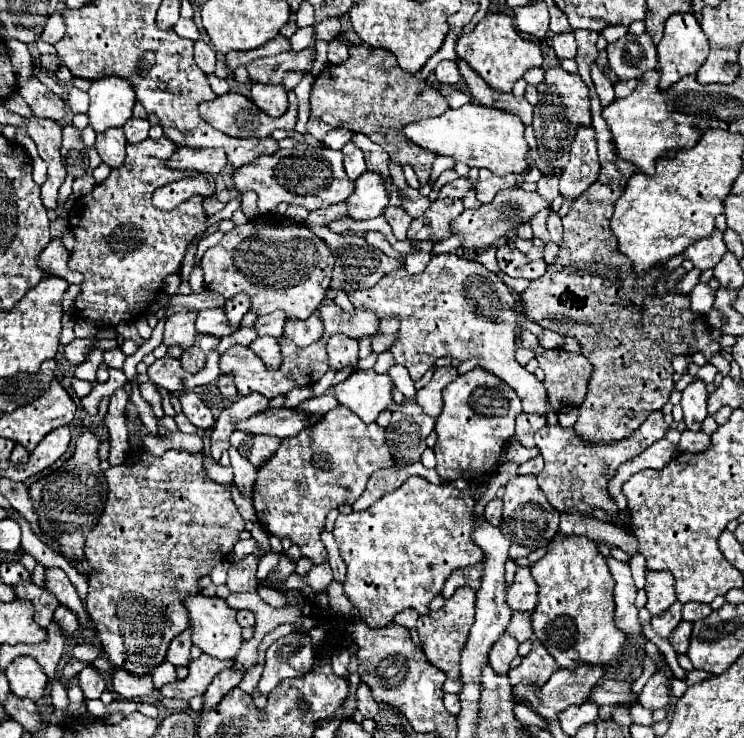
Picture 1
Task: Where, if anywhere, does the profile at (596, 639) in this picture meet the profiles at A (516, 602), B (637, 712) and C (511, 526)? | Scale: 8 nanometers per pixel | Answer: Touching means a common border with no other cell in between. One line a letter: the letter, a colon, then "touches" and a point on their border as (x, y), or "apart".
A: touches (537, 589)
B: apart
C: touches (552, 539)

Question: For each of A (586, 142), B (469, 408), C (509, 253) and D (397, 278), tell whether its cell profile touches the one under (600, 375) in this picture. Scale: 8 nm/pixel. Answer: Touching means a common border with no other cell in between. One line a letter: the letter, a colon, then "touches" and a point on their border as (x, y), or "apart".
A: touches (598, 162)
B: apart
C: touches (542, 275)
D: touches (518, 306)

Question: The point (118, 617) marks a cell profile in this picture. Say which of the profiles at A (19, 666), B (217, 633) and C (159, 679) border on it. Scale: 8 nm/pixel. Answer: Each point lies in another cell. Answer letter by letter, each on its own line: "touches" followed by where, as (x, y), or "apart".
A: apart
B: touches (186, 608)
C: touches (157, 666)

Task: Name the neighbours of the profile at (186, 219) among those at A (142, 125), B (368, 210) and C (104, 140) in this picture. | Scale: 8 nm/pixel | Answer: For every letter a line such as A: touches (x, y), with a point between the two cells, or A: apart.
A: touches (138, 142)
B: apart
C: touches (124, 159)

